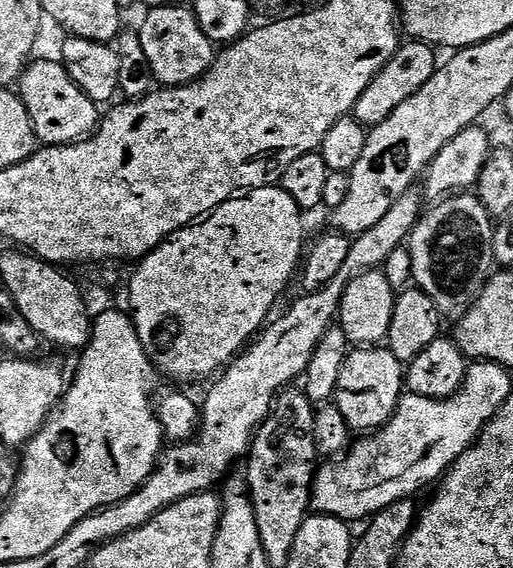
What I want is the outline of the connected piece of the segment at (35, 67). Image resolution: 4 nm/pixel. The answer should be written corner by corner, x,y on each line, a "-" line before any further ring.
47,58
41,59
40,62
32,61
19,76
17,93
29,112
29,120
33,120
35,137
43,146
72,146
73,143
81,142
96,133
101,121
100,107
70,78
62,61
50,62

